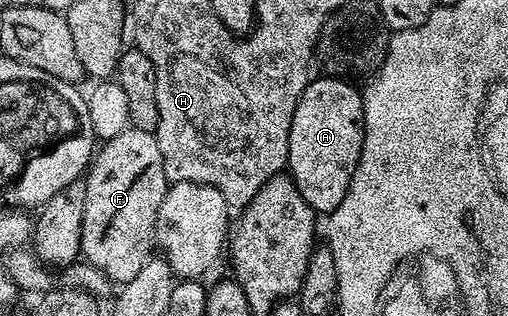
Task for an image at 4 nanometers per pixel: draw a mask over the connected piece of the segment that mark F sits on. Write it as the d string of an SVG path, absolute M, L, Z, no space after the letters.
M128 128L122 130L116 138L106 143L103 154L96 153L86 171L85 216L81 232L82 257L96 266L113 284L122 284L133 280L141 268L153 257L155 242L155 221L159 215L161 202L167 194L168 180L163 167L161 148L154 133L150 130Z

